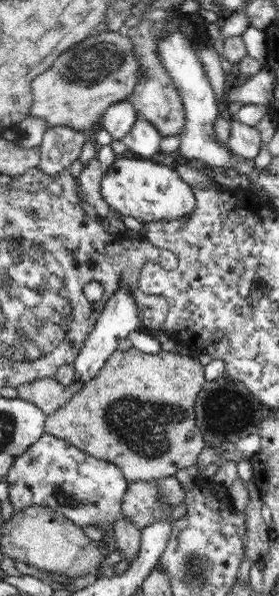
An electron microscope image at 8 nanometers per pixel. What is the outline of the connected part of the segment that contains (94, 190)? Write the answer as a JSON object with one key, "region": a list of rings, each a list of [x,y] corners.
{"region":[[[97,157],[92,159],[80,173],[81,194],[85,195],[85,199],[90,205],[93,205],[94,211],[97,213],[98,219],[106,219],[108,215],[109,205],[102,199],[100,195],[100,183],[102,183],[102,169],[100,161]]]}

